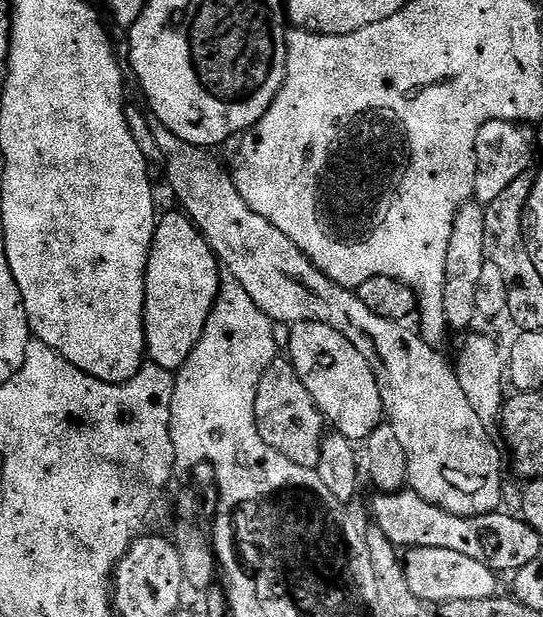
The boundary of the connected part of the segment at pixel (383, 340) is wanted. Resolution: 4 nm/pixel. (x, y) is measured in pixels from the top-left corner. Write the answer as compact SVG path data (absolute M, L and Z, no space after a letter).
M160 128L158 132L159 145L161 148L163 148L163 165L165 168L167 168L167 181L169 184L171 184L171 189L173 192L175 192L176 199L179 200L181 204L183 204L180 205L182 212L186 213L187 216L190 217L192 221L194 221L196 227L199 228L199 232L203 234L203 238L205 238L206 241L210 243L211 250L215 252L216 257L218 257L220 262L222 262L222 264L225 266L226 272L230 274L230 276L235 277L237 279L237 283L241 283L241 287L245 287L245 291L249 291L249 299L253 299L253 303L257 303L257 307L261 310L261 312L265 316L271 318L272 322L275 323L280 323L279 321L287 321L286 323L294 323L296 321L320 321L321 323L325 323L329 327L333 327L333 331L337 331L341 335L345 335L345 339L349 339L349 343L353 343L353 347L357 347L357 351L361 351L361 355L365 355L365 359L369 363L369 367L371 368L371 370L373 371L373 375L377 379L377 387L379 388L379 394L381 395L381 403L383 404L383 412L385 414L386 420L393 427L393 431L397 431L397 439L401 439L401 447L405 447L405 455L407 456L407 485L409 486L409 489L418 496L420 496L421 499L427 500L429 504L435 504L437 507L443 508L447 512L452 512L453 515L463 517L484 516L487 513L496 512L496 510L498 510L500 506L502 506L499 504L501 504L503 501L503 477L501 474L499 474L499 472L501 472L503 469L503 461L501 458L499 458L500 446L497 444L497 441L497 446L495 446L494 439L491 438L489 434L487 434L490 433L488 426L484 425L481 419L477 419L477 411L473 411L473 406L469 404L469 399L465 399L465 391L461 391L461 383L457 379L457 375L455 374L452 362L450 360L446 361L446 359L443 358L441 354L439 354L440 350L436 348L436 346L429 344L426 339L424 339L422 336L420 336L418 332L416 332L416 330L415 334L413 330L406 329L408 327L406 324L400 323L398 321L390 321L389 319L381 319L381 315L373 315L373 311L369 311L369 307L365 307L365 303L361 303L358 292L346 289L345 287L341 287L337 283L333 283L333 279L329 279L328 277L326 277L325 274L322 273L322 271L318 269L318 267L316 267L316 265L314 265L313 262L309 260L309 258L307 258L304 253L302 253L302 251L299 250L299 248L297 247L297 243L293 243L293 239L289 239L289 235L285 235L285 231L277 231L277 227L273 227L273 223L269 223L269 219L261 219L261 215L257 215L257 211L253 211L249 207L249 203L245 203L245 199L241 199L241 191L237 191L234 176L232 176L232 174L228 172L228 170L226 173L226 171L223 170L222 167L219 166L218 163L215 162L209 154L207 154L210 152L208 152L206 148L185 143L181 139L177 139L177 135L173 135L165 128Z

